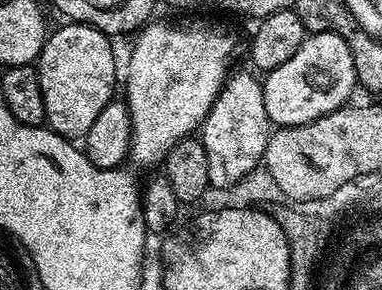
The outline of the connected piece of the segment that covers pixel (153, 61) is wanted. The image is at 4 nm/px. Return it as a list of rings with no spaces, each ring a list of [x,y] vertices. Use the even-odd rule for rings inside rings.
[[[146,23],[136,33],[137,45],[129,56],[129,73],[123,76],[123,96],[129,106],[129,115],[133,118],[132,159],[137,159],[141,164],[160,165],[171,146],[192,137],[205,123],[230,71],[229,55],[233,52],[233,40],[221,28],[200,28],[197,24],[188,28],[185,24],[153,23]]]

